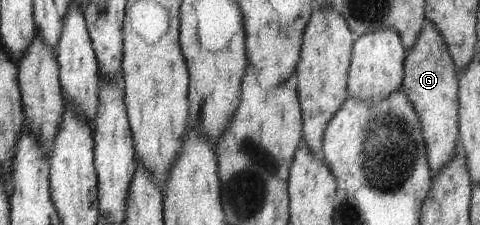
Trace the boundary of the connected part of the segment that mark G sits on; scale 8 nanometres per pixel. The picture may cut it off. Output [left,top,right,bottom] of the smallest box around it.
[404,22,456,176]

